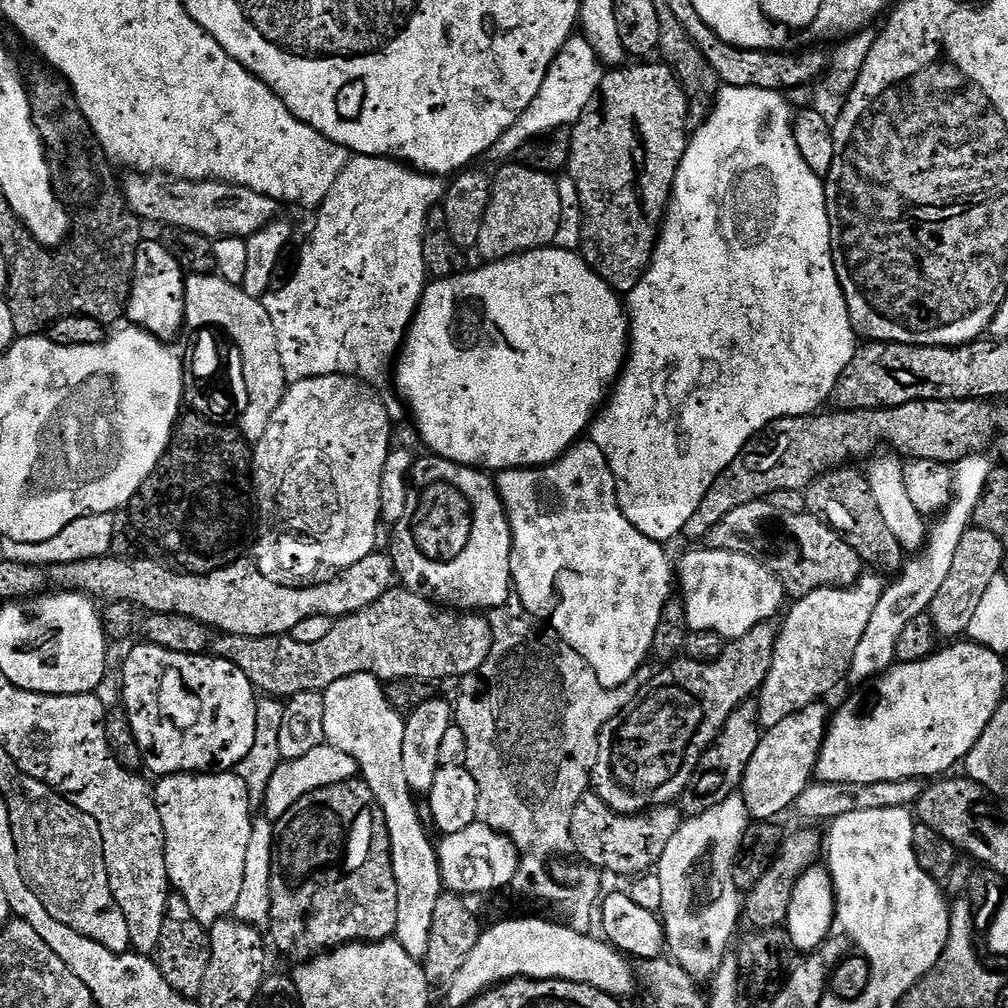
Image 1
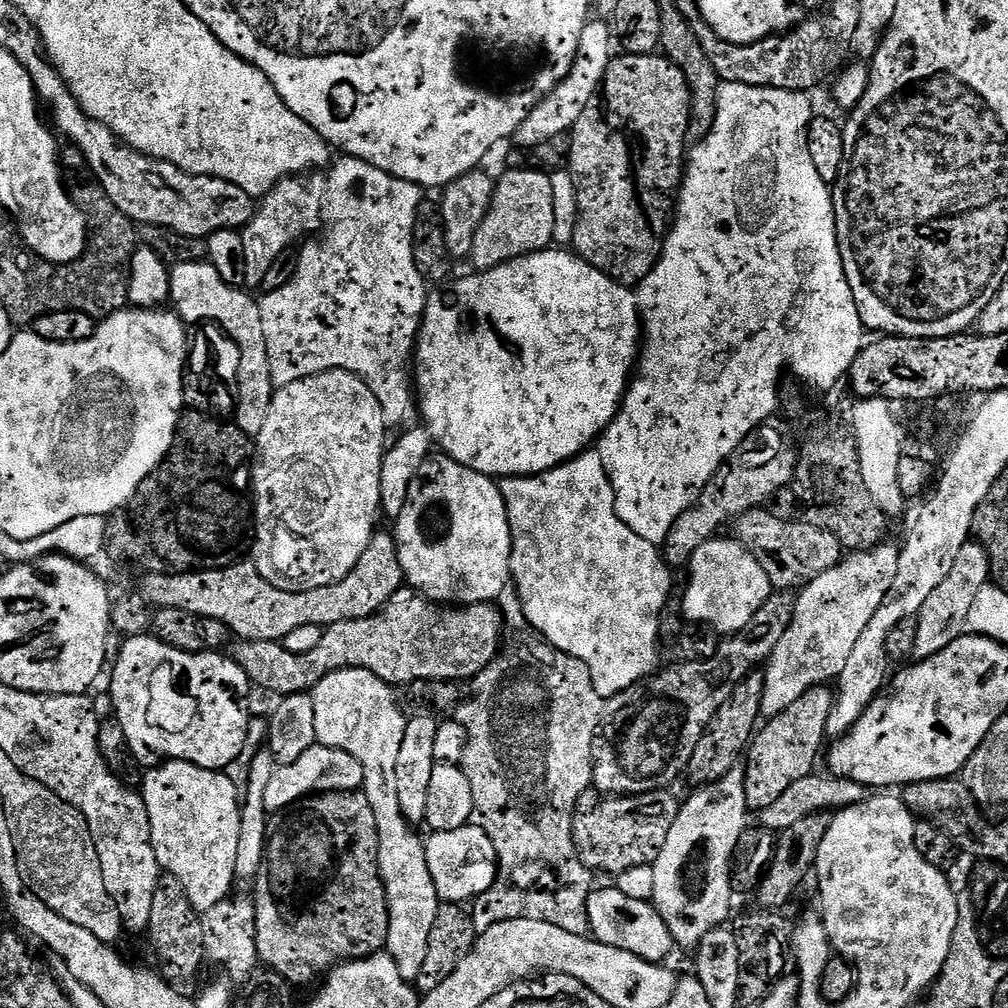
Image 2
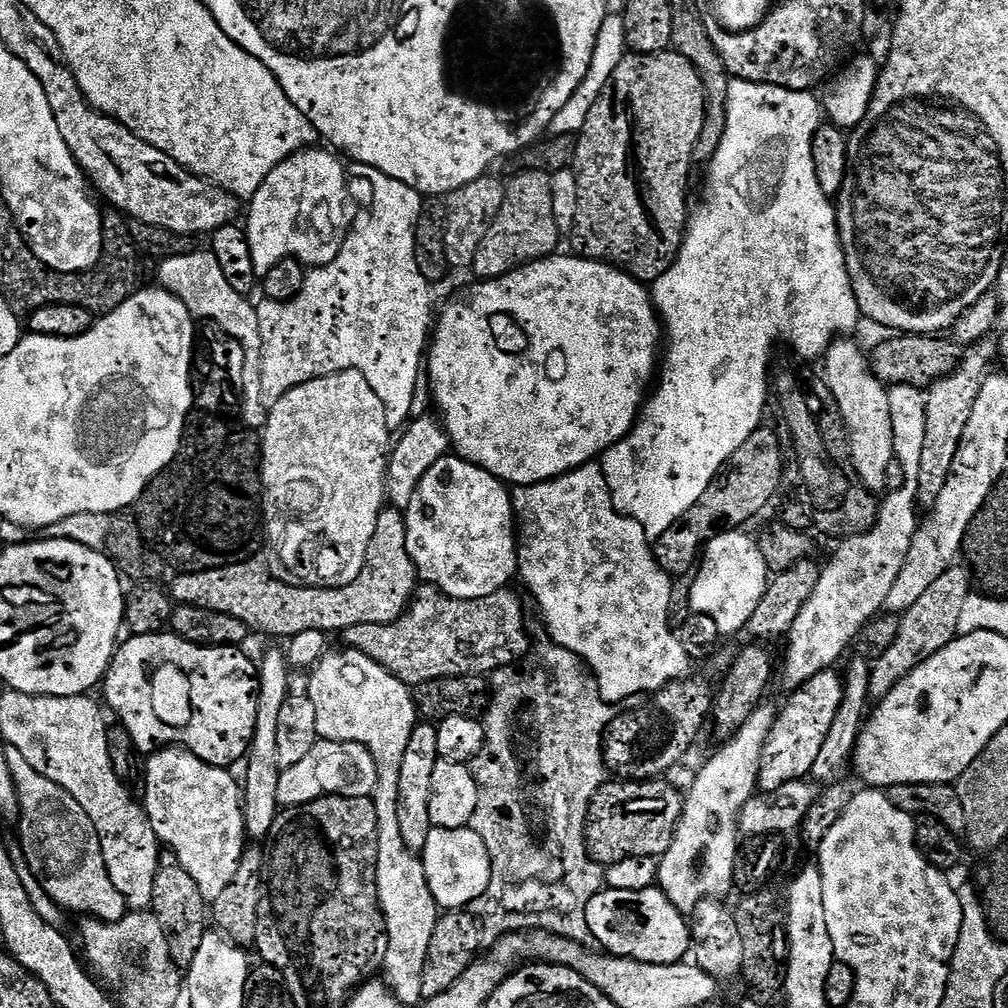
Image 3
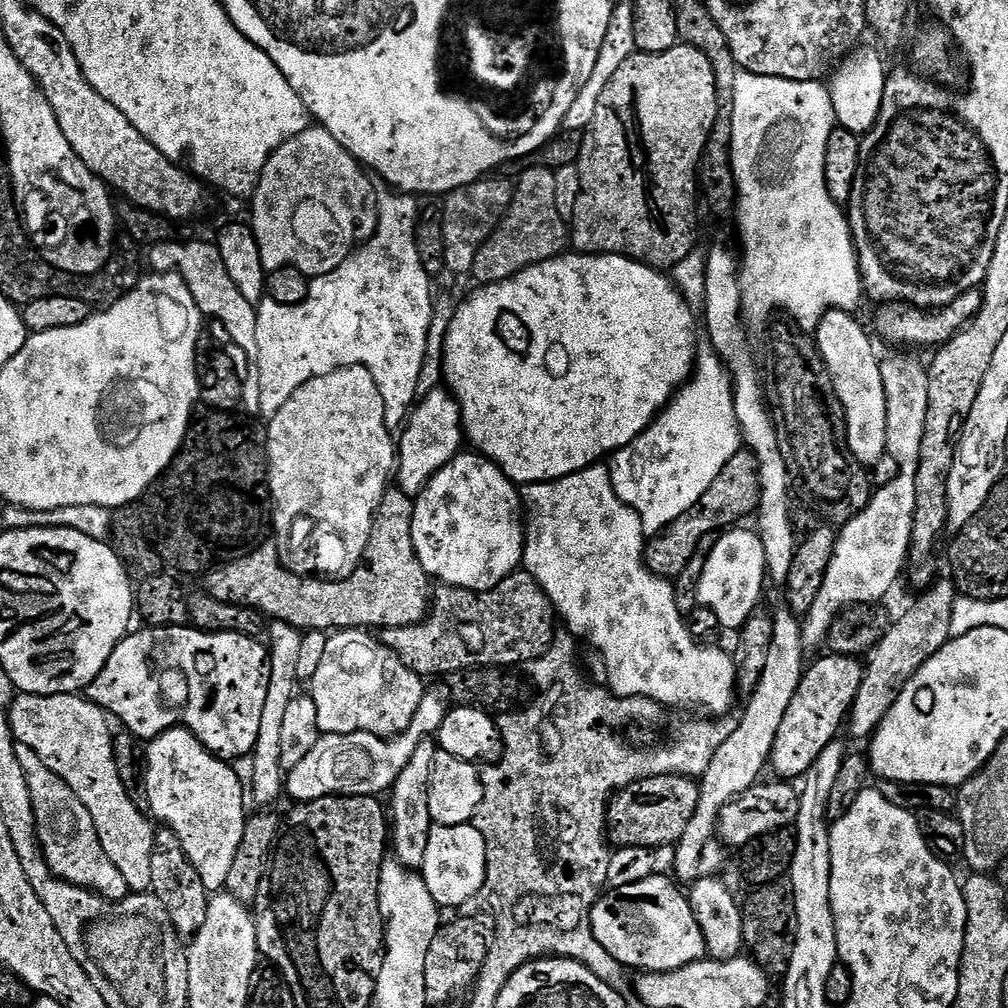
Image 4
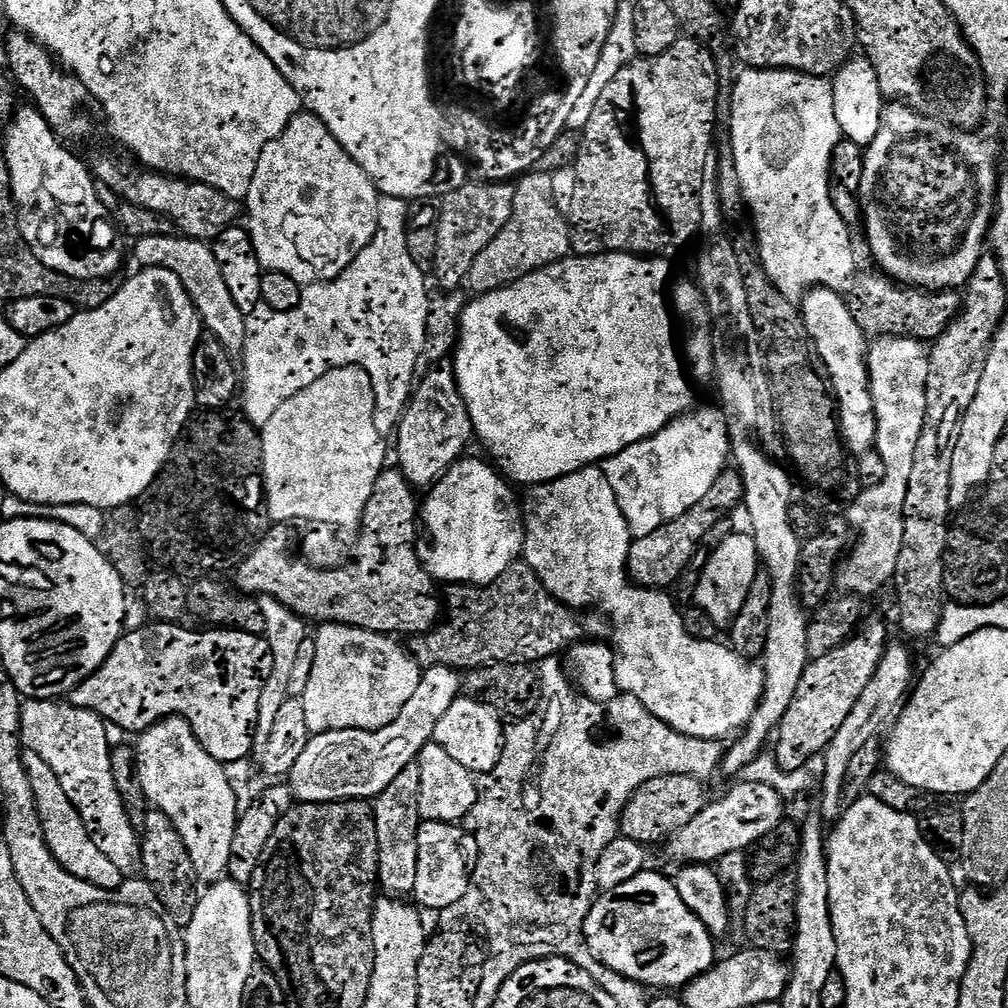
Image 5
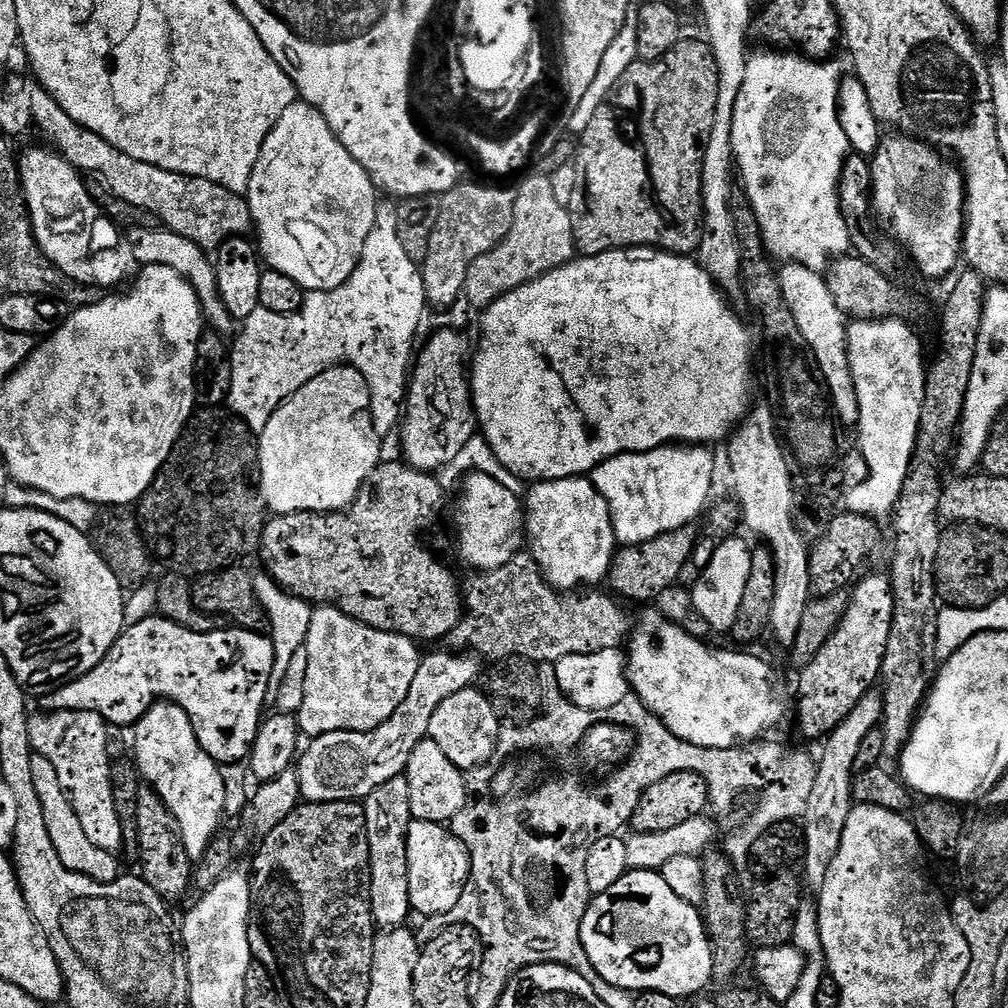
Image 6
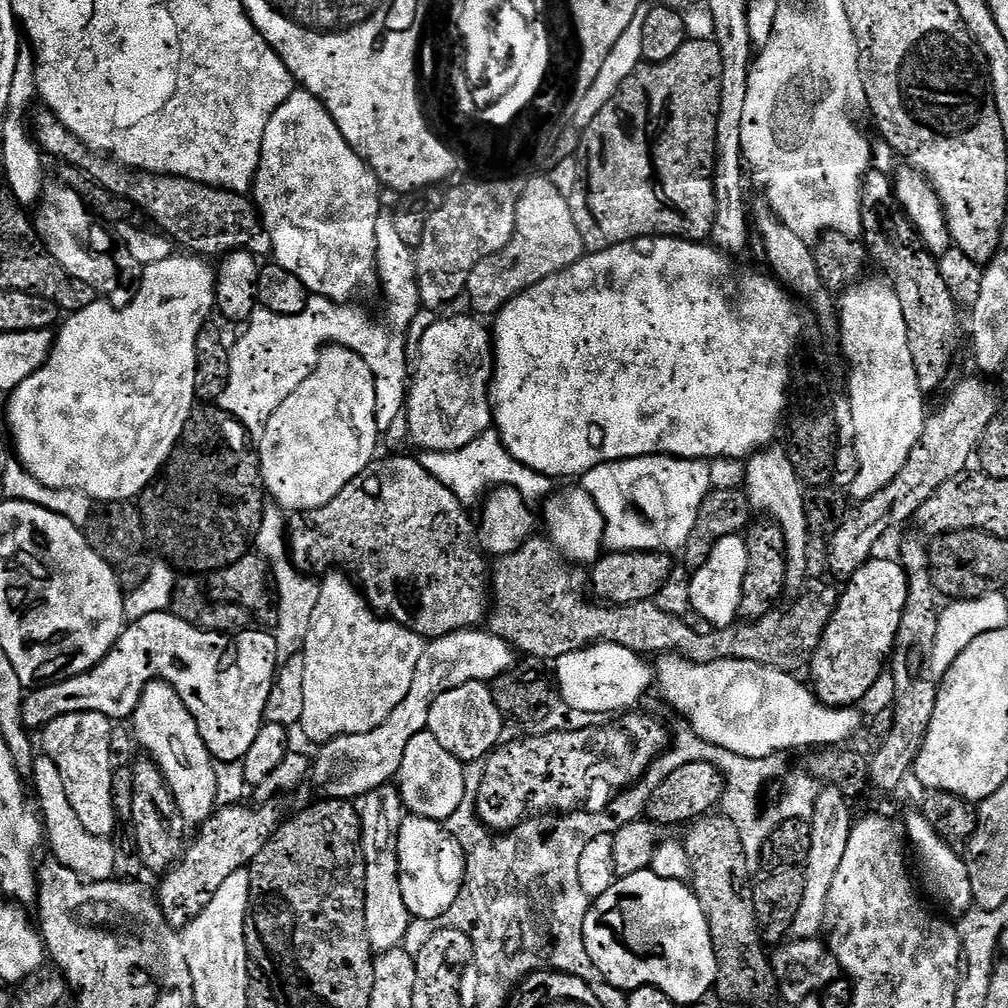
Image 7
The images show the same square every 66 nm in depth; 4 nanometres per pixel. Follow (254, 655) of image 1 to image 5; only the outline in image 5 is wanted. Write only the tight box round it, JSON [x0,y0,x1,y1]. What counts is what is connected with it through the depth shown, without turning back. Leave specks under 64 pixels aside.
[410,562,584,670]

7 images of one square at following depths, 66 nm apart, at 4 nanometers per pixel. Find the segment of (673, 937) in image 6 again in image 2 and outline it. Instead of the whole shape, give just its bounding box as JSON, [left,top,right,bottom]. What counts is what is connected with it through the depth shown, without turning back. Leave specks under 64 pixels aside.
[588,886,674,962]

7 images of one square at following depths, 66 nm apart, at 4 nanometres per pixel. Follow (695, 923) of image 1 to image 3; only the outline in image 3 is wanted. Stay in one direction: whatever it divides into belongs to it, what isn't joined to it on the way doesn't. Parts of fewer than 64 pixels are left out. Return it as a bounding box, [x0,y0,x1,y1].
[658,702,777,914]

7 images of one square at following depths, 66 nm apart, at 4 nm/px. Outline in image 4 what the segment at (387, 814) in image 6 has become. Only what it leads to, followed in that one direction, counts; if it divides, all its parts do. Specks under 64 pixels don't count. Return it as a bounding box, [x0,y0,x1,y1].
[387,738,434,870]

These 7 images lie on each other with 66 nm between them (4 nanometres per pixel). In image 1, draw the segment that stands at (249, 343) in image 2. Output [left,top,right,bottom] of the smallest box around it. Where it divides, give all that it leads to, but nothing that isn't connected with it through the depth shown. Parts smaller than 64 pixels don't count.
[184,274,290,442]

